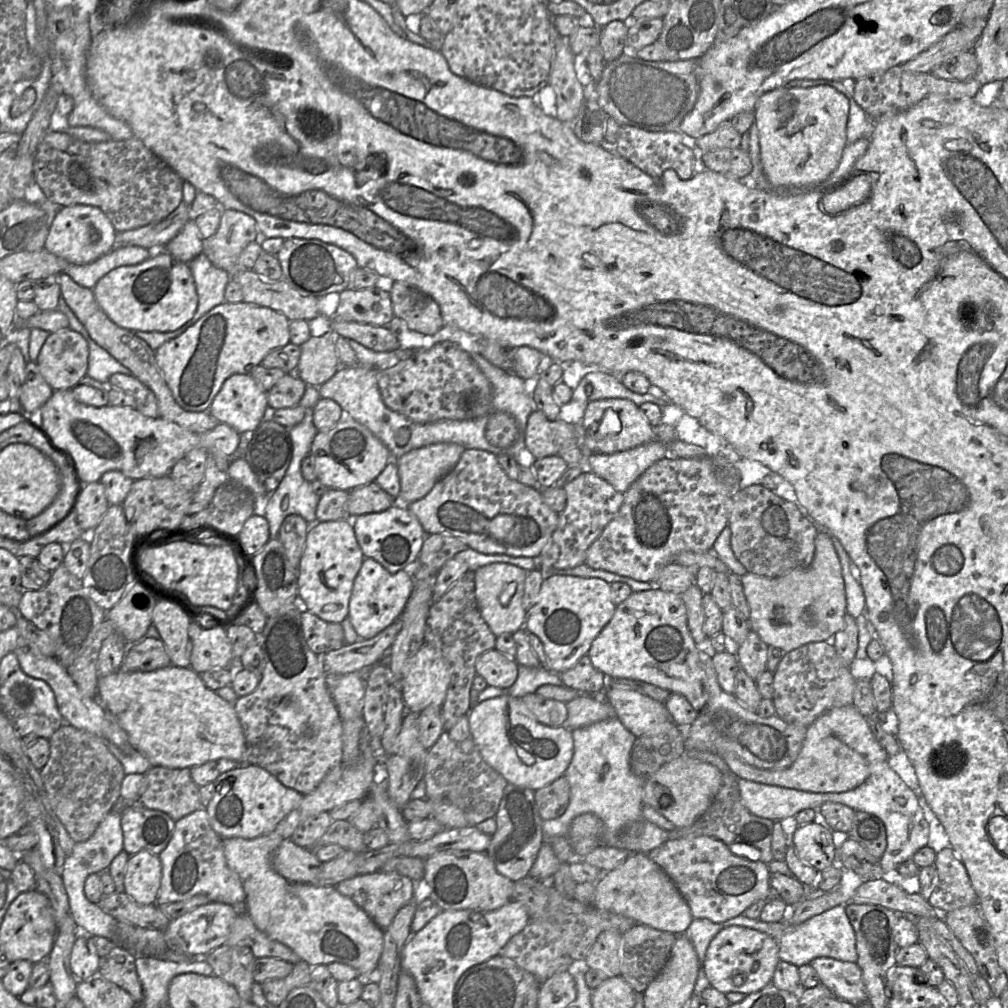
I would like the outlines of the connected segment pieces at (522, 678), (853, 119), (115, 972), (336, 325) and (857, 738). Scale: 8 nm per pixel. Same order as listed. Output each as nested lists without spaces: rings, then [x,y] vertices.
[[[519,665],[517,679],[508,688],[508,694],[516,698],[522,698],[526,694],[535,693],[538,687],[545,684],[561,686],[563,682],[560,674],[545,669],[541,665],[536,667]]]
[[[797,79],[789,82],[786,87],[789,88],[810,88],[820,85],[831,86],[840,93],[842,93],[849,102],[848,121],[846,126],[846,140],[847,144],[853,143],[860,138],[869,137],[872,129],[873,122],[869,116],[861,109],[853,98],[853,94],[849,93],[843,86],[840,80],[807,80]]]
[[[93,935],[93,941],[99,956],[98,975],[125,989],[140,1004],[143,988],[136,971],[136,956],[108,938]]]
[[[332,319],[331,329],[335,336],[355,340],[376,352],[394,351],[399,347],[397,336],[387,326]]]
[[[853,704],[830,709],[810,724],[797,759],[785,769],[760,769],[745,763],[731,752],[717,754],[737,778],[814,793],[852,790],[865,782],[876,767],[890,758],[876,741],[867,718]]]

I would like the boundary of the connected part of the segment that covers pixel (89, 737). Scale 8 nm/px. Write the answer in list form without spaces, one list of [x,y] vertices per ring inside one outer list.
[[[68,723],[49,738],[49,759],[40,770],[44,799],[75,843],[88,840],[121,798],[126,773],[106,746],[107,741]]]

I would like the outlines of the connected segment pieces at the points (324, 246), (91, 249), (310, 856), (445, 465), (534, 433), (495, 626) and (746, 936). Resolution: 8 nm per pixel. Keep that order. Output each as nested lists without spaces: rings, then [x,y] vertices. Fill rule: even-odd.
[[[286,239],[275,256],[282,269],[282,279],[303,296],[321,297],[342,292],[350,287],[351,276],[358,267],[348,251],[319,239]]]
[[[63,206],[55,216],[44,248],[73,265],[85,265],[108,254],[115,248],[116,230],[104,212],[94,206]]]
[[[291,839],[284,840],[272,857],[273,869],[295,883],[311,884],[321,864],[312,851],[297,846]]]
[[[437,443],[414,449],[397,460],[400,493],[395,504],[409,505],[425,497],[434,485],[458,463],[465,448],[455,443]]]
[[[534,408],[527,421],[525,446],[535,459],[557,455],[562,449],[580,446],[580,427],[560,419],[549,420]]]
[[[491,563],[475,570],[477,607],[486,624],[497,637],[524,628],[528,612],[523,607],[525,579],[528,571],[508,563]]]
[[[729,926],[711,940],[704,959],[704,971],[710,986],[721,993],[740,992],[747,995],[772,982],[780,961],[778,951],[778,944],[771,936],[751,928]]]

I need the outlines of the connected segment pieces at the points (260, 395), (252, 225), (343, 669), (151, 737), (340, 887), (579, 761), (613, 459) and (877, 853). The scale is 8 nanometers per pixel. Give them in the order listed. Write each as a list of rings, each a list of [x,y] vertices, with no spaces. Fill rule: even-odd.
[[[232,374],[224,381],[208,412],[239,434],[255,431],[269,416],[267,392],[250,374]]]
[[[222,209],[220,225],[215,234],[203,240],[202,252],[215,267],[232,275],[239,269],[238,259],[241,252],[249,243],[256,240],[257,235],[257,223],[252,217],[240,211]]]
[[[400,616],[371,639],[360,639],[338,650],[328,651],[322,655],[326,674],[345,675],[373,667],[389,652],[401,628]]]
[[[171,664],[150,672],[119,670],[100,676],[97,700],[108,716],[126,731],[130,744],[153,766],[193,768],[222,758],[250,764],[234,703],[208,688],[190,667]]]
[[[376,871],[346,879],[335,887],[337,891],[350,898],[356,905],[363,909],[382,930],[387,929],[392,923],[397,912],[412,901],[419,893],[418,884],[407,876],[398,873]]]
[[[616,716],[573,729],[572,736],[574,754],[564,773],[570,787],[569,805],[558,818],[543,820],[544,837],[567,837],[574,818],[583,813],[593,813],[602,821],[599,845],[626,849],[630,853],[648,854],[669,840],[668,831],[647,821],[642,814],[645,778],[634,774],[630,767],[630,753],[636,736]],[[627,824],[639,825],[639,835],[636,838],[622,837],[621,829]]]
[[[673,425],[653,427],[655,441],[612,454],[592,454],[587,460],[588,471],[624,493],[653,463],[667,457],[666,445],[679,440]]]
[[[855,811],[848,837],[859,842],[872,856],[880,859],[887,846],[884,823],[877,816]]]

